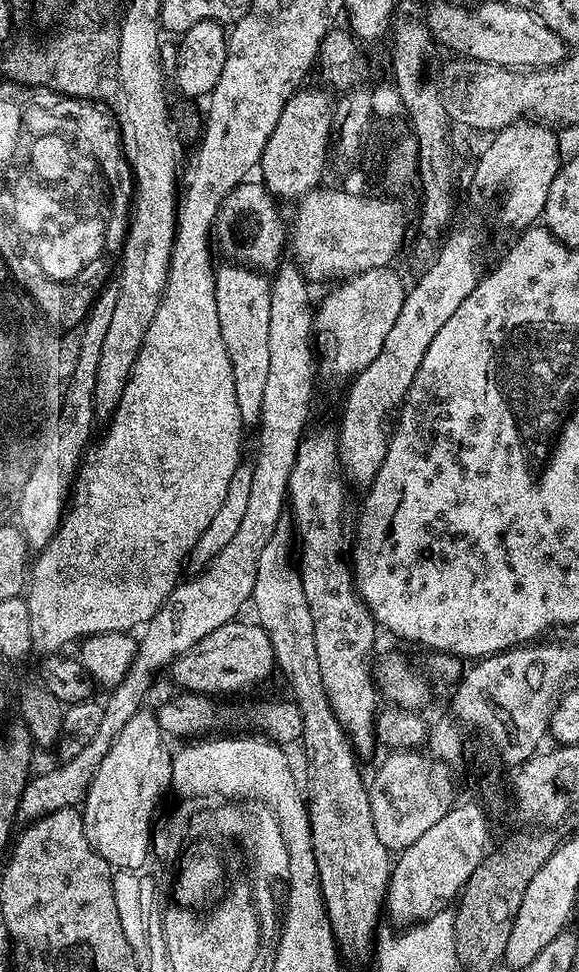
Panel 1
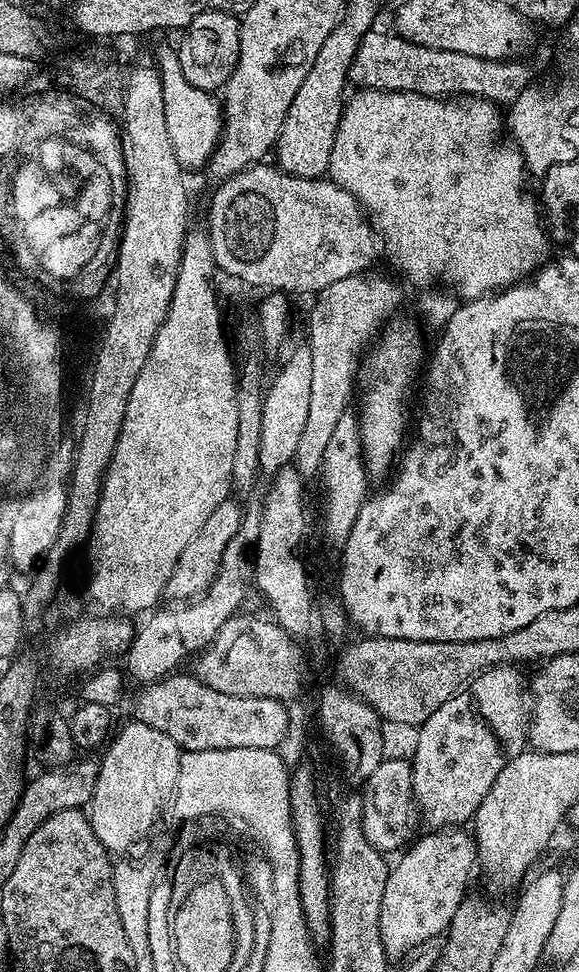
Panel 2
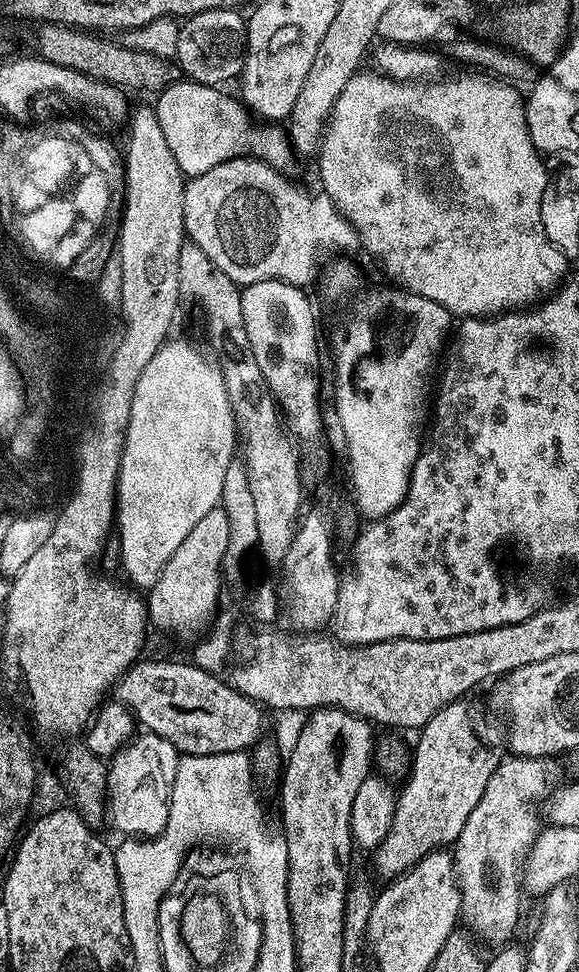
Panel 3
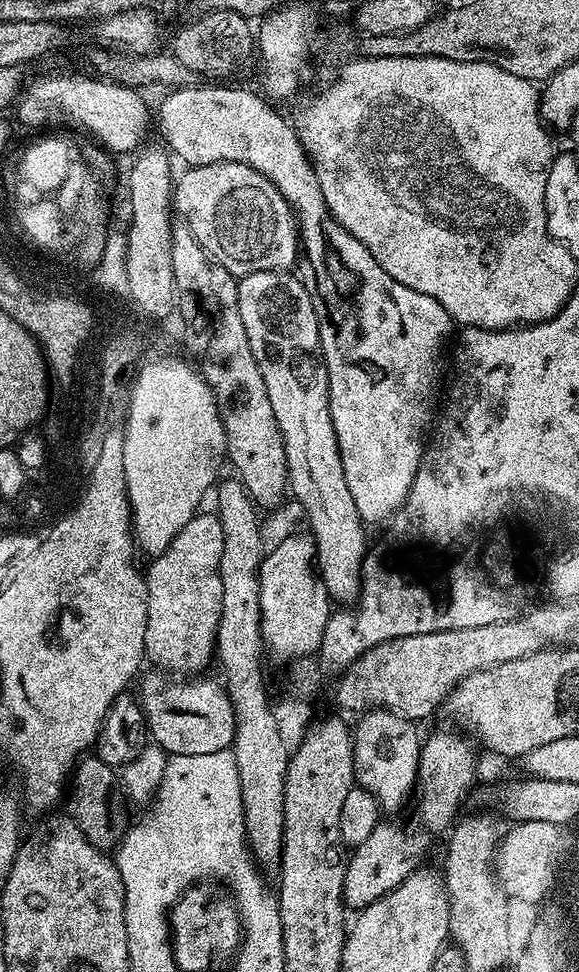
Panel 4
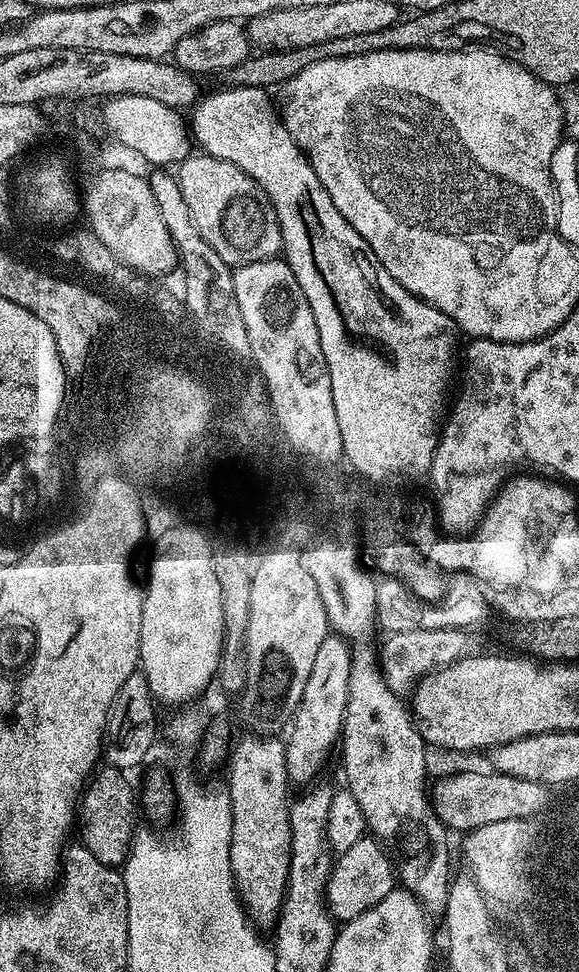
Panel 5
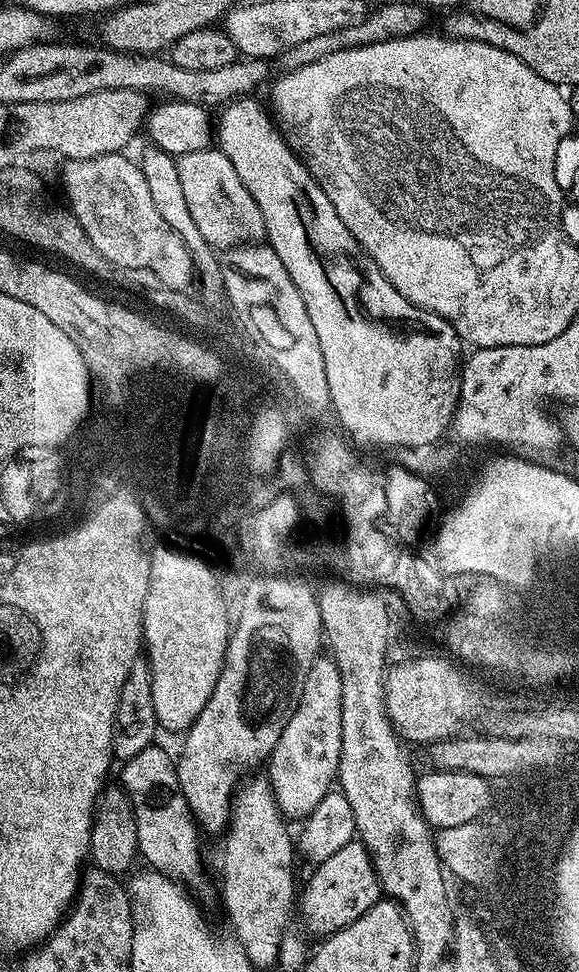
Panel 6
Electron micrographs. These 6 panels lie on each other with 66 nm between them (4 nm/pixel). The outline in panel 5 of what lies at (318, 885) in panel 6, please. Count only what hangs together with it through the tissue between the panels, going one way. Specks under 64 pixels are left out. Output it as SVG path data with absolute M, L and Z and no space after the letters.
M366 834L350 850L339 853L335 857L332 872L329 874L328 882L324 887L329 911L337 921L347 922L358 918L358 914L366 914L370 906L382 902L386 894L398 884L398 868L388 857L388 852L377 837Z

